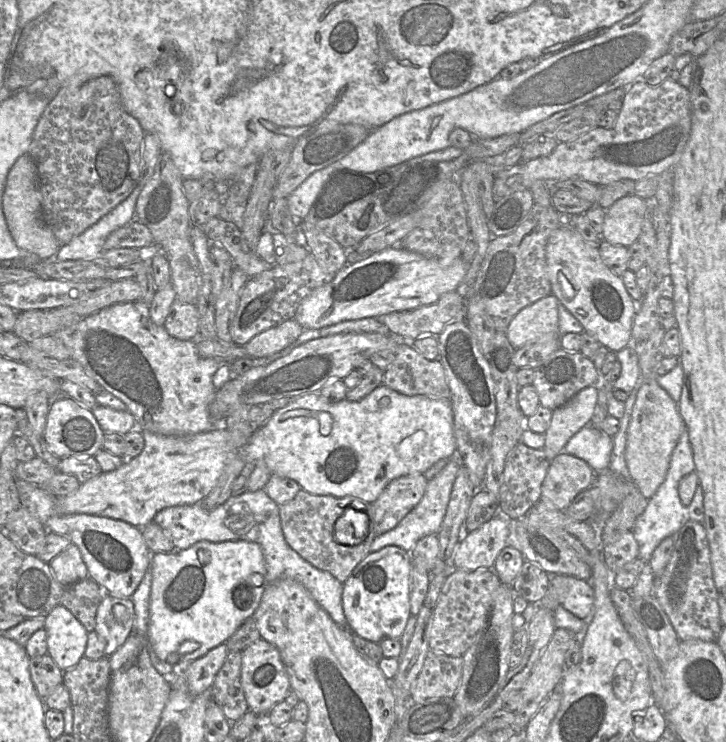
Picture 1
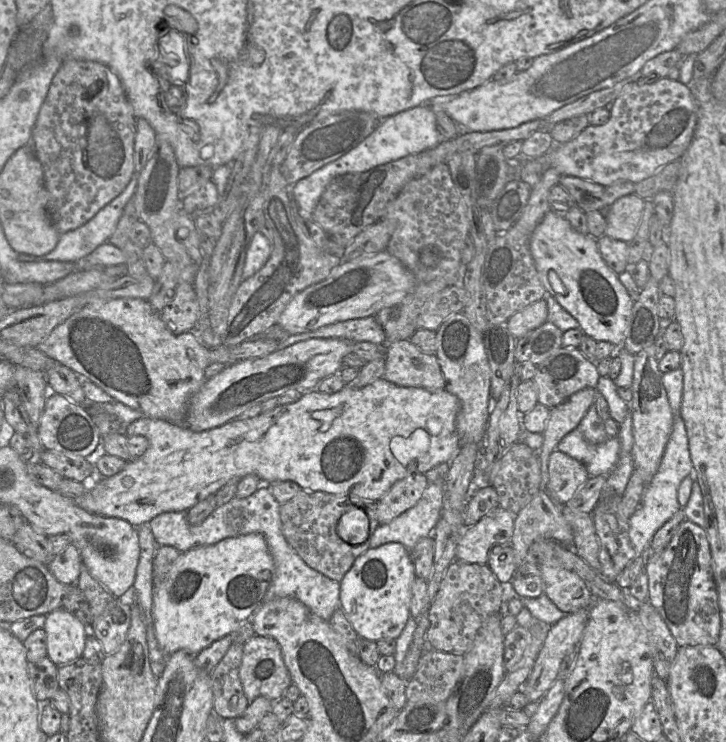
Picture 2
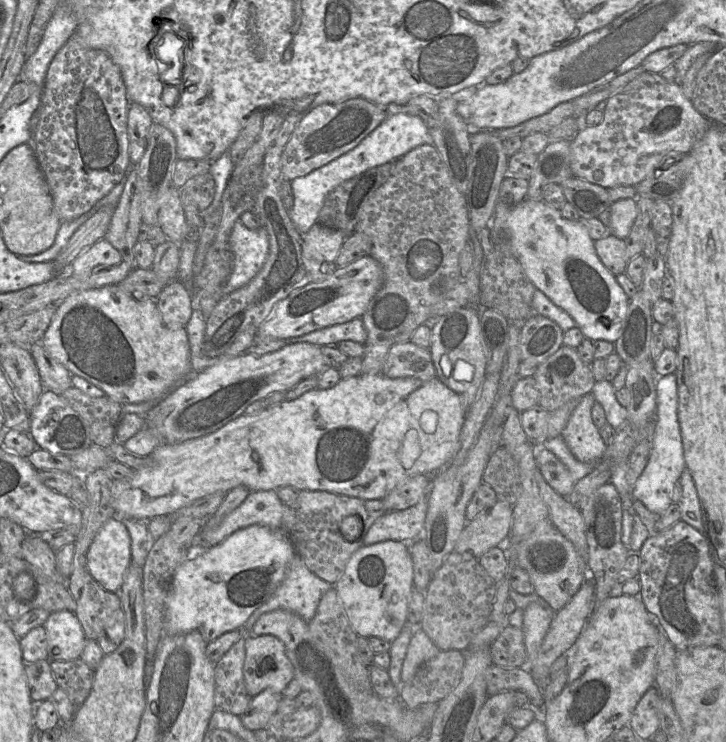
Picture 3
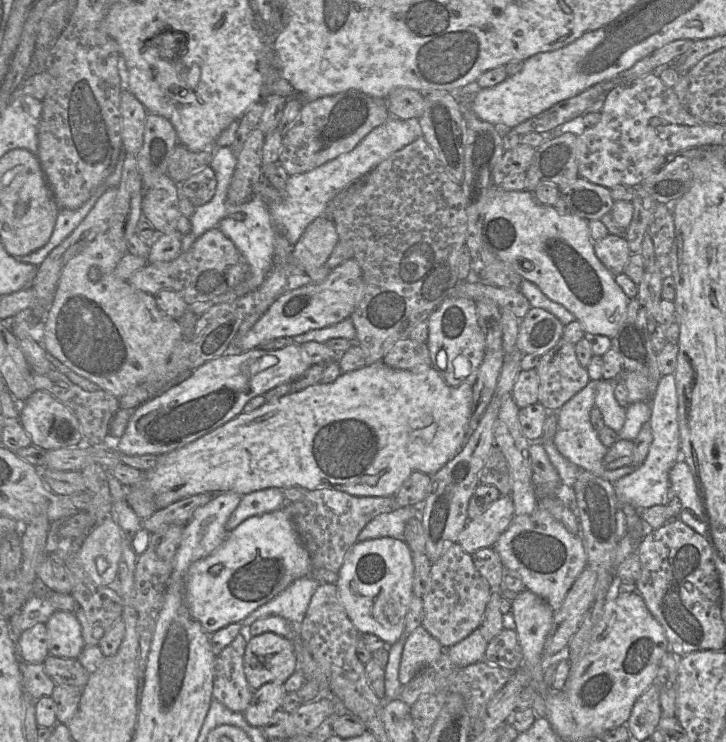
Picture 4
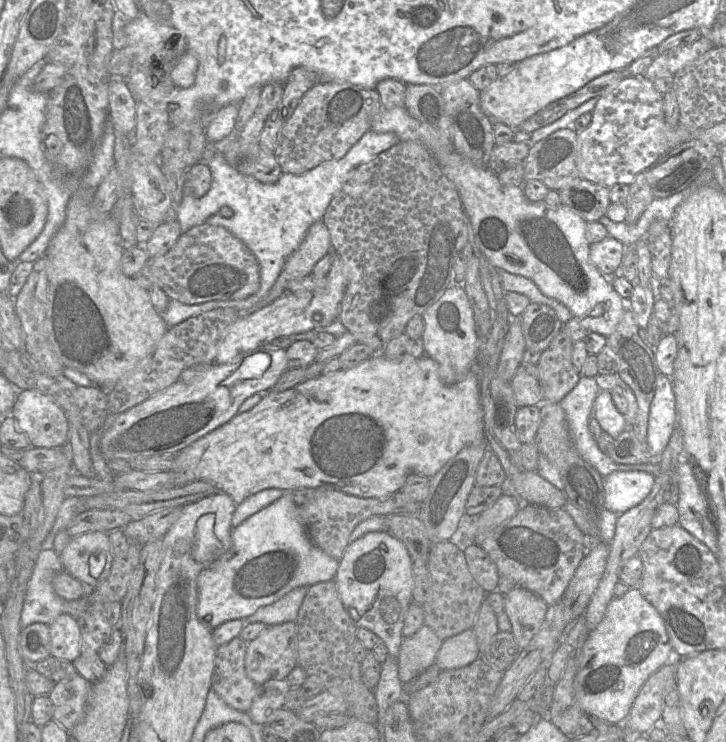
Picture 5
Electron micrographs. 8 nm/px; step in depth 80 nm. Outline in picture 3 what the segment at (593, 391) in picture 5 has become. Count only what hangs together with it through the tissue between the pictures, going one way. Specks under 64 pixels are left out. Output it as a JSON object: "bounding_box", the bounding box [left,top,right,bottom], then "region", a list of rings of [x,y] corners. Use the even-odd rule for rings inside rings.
{"bounding_box":[560,393,607,463],"region":[[[592,393],[582,396],[560,434],[573,456],[585,463],[602,460],[607,450],[607,445],[592,420],[594,403]]]}

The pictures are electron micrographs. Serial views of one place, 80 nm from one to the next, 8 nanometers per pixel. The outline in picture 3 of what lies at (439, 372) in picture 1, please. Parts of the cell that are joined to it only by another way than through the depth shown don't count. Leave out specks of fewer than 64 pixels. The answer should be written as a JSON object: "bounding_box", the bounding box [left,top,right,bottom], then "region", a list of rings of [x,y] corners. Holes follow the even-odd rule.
{"bounding_box":[382,340,436,380],"region":[[[410,340],[389,349],[382,373],[389,378],[431,380],[436,377],[430,349],[422,348]]]}

